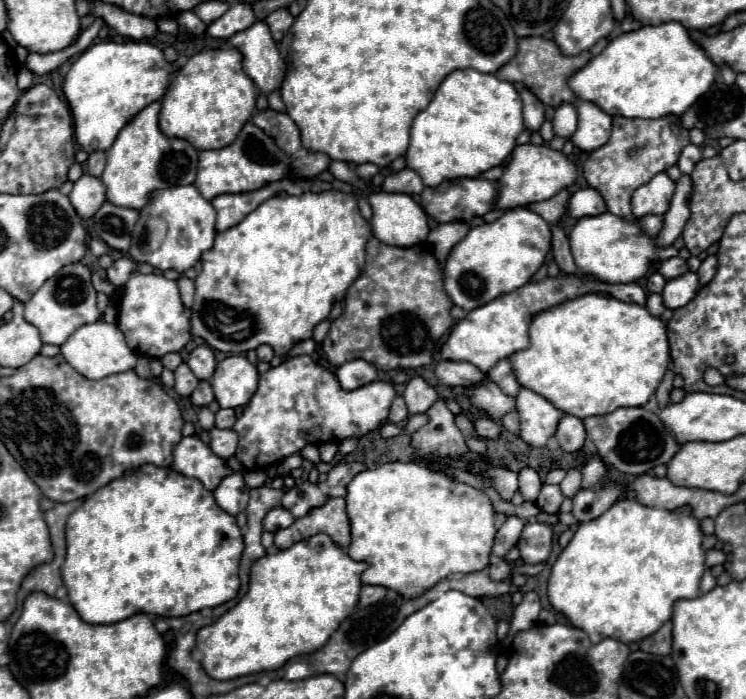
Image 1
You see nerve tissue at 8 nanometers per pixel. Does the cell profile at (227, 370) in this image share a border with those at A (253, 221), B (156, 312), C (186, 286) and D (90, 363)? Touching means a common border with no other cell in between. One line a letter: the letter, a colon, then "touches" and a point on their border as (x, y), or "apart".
A: touches (237, 354)
B: apart
C: apart
D: apart

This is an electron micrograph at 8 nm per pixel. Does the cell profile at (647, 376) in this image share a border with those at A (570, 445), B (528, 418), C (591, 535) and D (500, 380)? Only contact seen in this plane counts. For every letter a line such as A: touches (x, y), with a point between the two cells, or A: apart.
A: touches (573, 415)
B: touches (544, 397)
C: apart
D: touches (513, 373)

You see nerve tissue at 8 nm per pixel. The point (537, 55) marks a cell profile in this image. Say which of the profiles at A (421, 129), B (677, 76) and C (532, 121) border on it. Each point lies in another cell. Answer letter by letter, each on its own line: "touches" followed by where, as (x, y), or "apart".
A: touches (502, 79)
B: touches (570, 76)
C: touches (535, 95)

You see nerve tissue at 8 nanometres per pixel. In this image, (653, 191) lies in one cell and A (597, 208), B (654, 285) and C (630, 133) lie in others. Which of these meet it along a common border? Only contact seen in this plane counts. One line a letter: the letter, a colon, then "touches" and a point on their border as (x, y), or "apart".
A: apart
B: apart
C: touches (640, 186)

